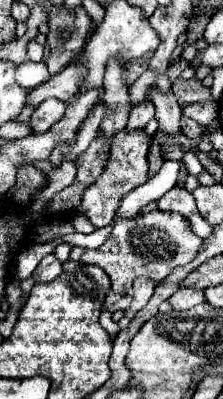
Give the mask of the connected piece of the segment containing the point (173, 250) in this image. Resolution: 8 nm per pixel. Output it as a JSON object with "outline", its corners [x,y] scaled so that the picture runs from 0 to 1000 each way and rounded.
{"outline":[[[686,526],[587,551],[525,551],[489,602],[453,622],[435,627],[327,622],[309,647],[336,657],[435,662],[444,672],[471,677],[471,687],[498,697],[498,732],[480,737],[462,772],[489,782],[516,782],[516,777],[561,777],[578,767],[587,712],[614,692],[731,702],[794,667],[830,667],[857,652],[874,652],[901,617],[910,617],[910,602],[857,581],[857,571],[839,566],[812,536]]]}

